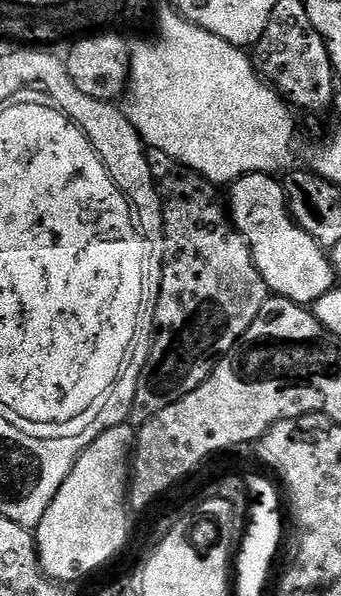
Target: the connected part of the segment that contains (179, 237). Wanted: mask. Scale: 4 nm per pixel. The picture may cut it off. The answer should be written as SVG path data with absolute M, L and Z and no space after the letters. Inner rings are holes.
M156 148L148 149L147 161L149 162L149 170L155 183L155 189L159 191L159 201L163 204L163 234L167 252L163 255L161 294L159 295L157 314L155 315L157 331L154 340L151 341L151 353L145 362L145 370L141 370L141 378L137 382L137 394L129 417L130 423L135 426L142 426L145 422L149 422L149 418L153 418L153 414L161 414L161 410L165 410L165 406L173 406L181 398L185 398L185 394L197 390L197 386L201 386L201 382L208 380L219 359L225 356L227 351L241 339L245 334L245 330L249 330L249 326L253 326L253 318L257 318L257 314L261 314L261 306L265 306L269 295L265 278L261 278L261 274L253 262L253 254L251 253L251 247L247 245L247 239L235 229L235 225L229 219L228 205L225 203L224 197L223 200L219 197L220 189L201 174L197 174L192 168L186 168L184 164L177 162L169 154L165 154L164 151Z

